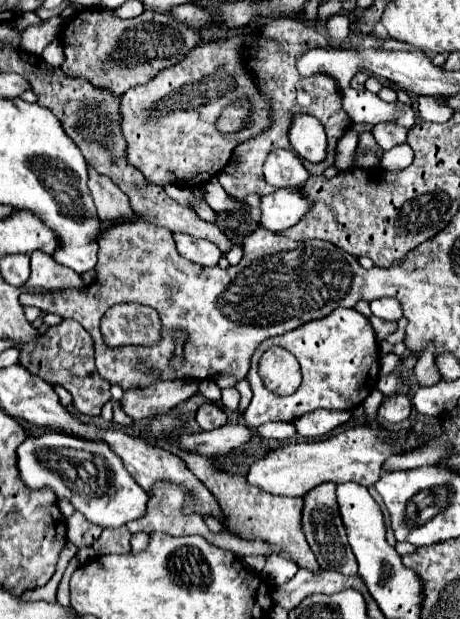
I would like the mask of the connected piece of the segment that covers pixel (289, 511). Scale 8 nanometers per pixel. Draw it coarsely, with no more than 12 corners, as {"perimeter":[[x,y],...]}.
{"perimeter":[[185,451],[187,469],[217,497],[227,531],[279,547],[321,573],[303,527],[303,497],[225,477]]}

